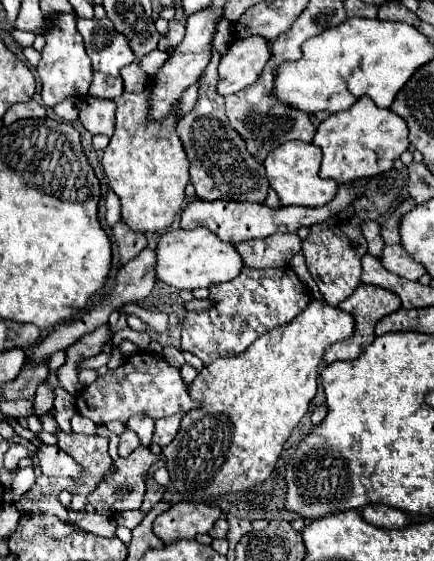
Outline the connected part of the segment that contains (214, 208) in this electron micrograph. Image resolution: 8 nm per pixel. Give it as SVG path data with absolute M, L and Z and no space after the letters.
M355 182L343 186L343 194L337 194L329 204L321 208L303 208L303 206L281 206L279 210L271 210L263 202L233 202L233 200L215 200L215 202L205 202L205 200L195 200L187 204L187 208L181 214L181 228L191 230L197 226L205 226L211 232L215 232L223 242L239 244L245 240L253 238L267 238L275 232L297 232L301 226L313 226L317 222L323 222L331 214L343 210L351 198L355 196Z

